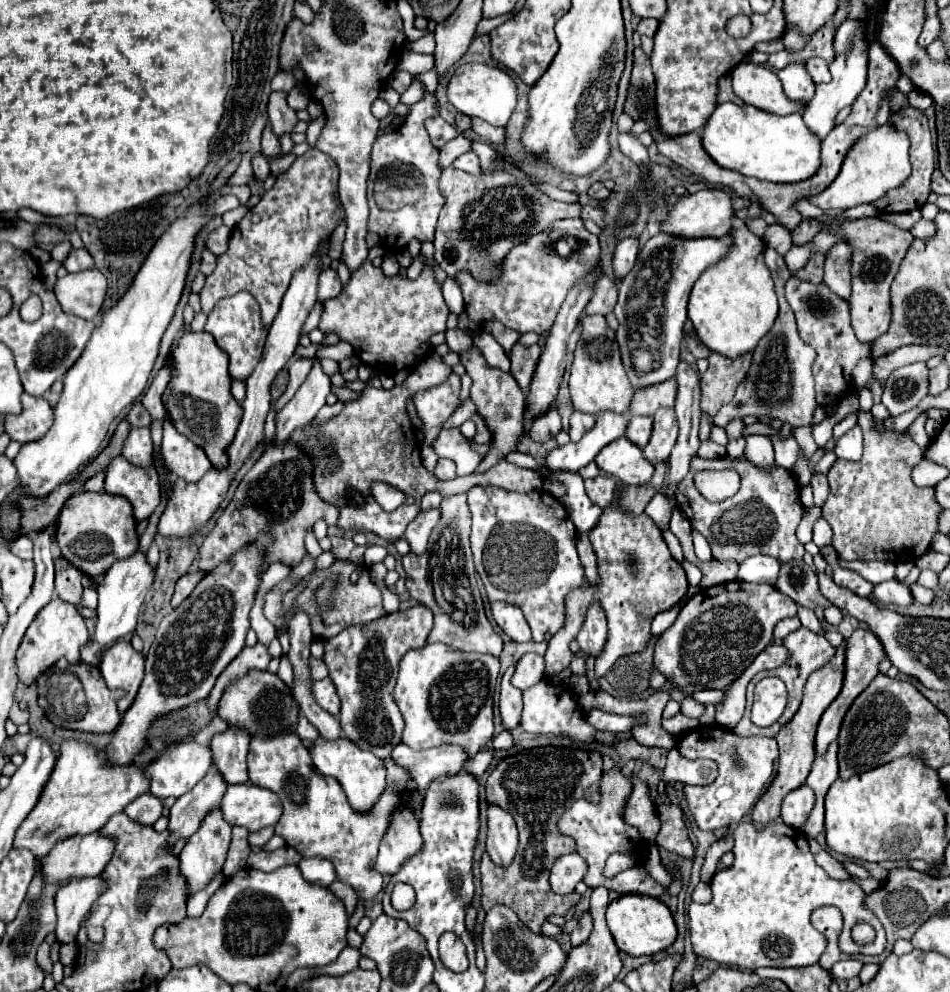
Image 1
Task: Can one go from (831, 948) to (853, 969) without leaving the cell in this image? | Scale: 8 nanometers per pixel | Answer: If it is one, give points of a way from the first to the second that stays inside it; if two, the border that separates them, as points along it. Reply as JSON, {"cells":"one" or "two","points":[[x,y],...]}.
{"cells":"two","points":[[829,970],[838,961],[845,961],[846,959],[851,957]]}

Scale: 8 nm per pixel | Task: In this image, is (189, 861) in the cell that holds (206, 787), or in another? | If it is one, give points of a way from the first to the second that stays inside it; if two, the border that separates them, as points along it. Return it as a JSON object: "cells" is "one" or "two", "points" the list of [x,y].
{"cells":"two","points":[[186,840],[198,831],[199,824],[202,824],[207,812],[213,811],[216,807],[220,806]]}

